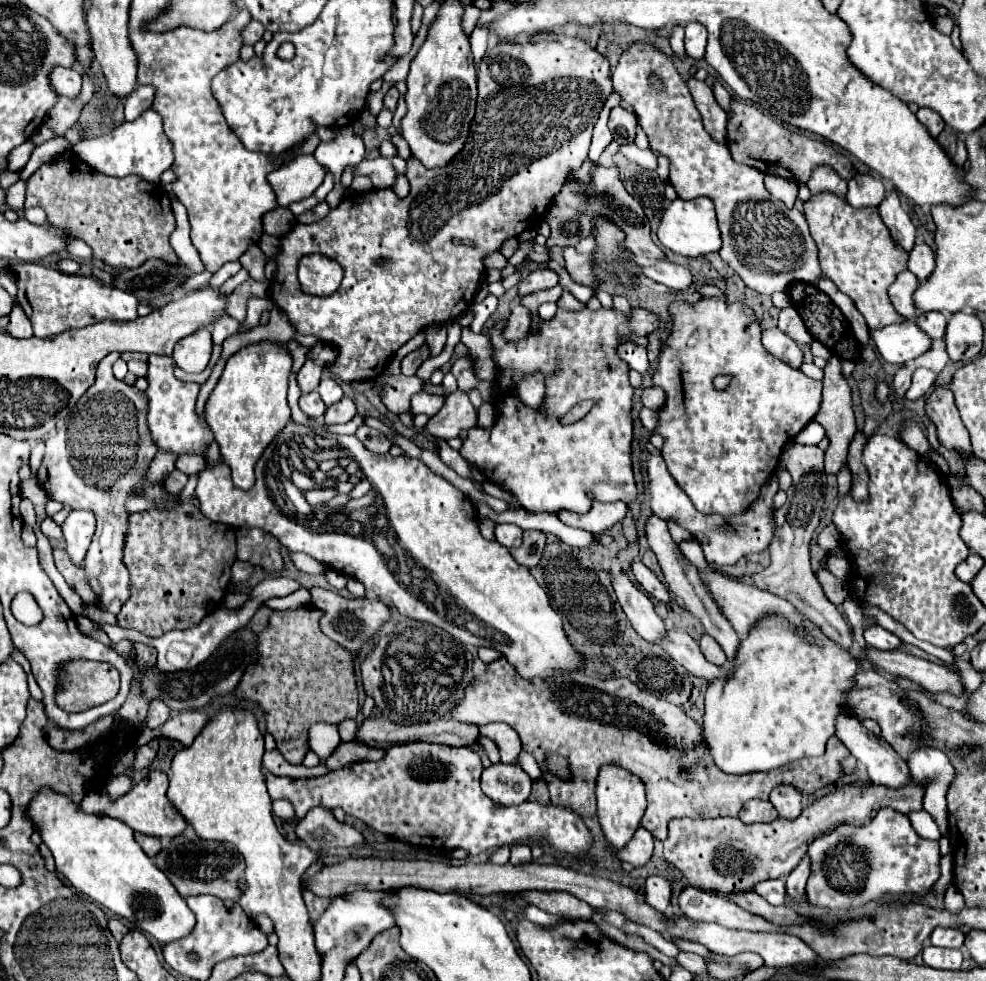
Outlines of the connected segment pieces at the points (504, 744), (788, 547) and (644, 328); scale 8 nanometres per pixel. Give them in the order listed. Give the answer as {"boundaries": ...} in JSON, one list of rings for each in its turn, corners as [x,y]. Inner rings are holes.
{"boundaries":[[[[485,724],[485,726],[479,726],[479,732],[487,738],[495,740],[499,754],[501,754],[501,762],[515,764],[515,760],[521,752],[521,742],[519,742],[519,736],[507,724]]],[[[795,444],[795,448],[783,452],[781,460],[787,462],[787,470],[793,476],[793,484],[787,490],[787,502],[775,512],[777,528],[775,528],[775,538],[769,546],[771,564],[763,572],[751,576],[751,580],[757,588],[787,598],[799,610],[799,614],[815,622],[815,626],[819,626],[829,640],[837,642],[843,648],[851,648],[853,640],[849,636],[849,626],[843,620],[841,612],[823,594],[823,588],[817,582],[809,562],[809,542],[819,524],[819,514],[825,500],[827,474],[823,470],[823,450],[809,444]]],[[[635,306],[629,310],[629,316],[619,312],[617,308],[581,308],[581,310],[565,310],[559,308],[551,320],[539,320],[537,330],[529,330],[529,334],[517,342],[511,342],[503,336],[507,328],[507,320],[497,320],[493,328],[487,332],[493,348],[493,360],[497,364],[495,378],[495,422],[491,428],[471,428],[461,446],[461,456],[475,466],[489,482],[501,486],[511,492],[519,504],[529,512],[559,512],[573,510],[579,514],[589,512],[593,500],[599,502],[625,502],[633,504],[637,500],[637,482],[633,474],[631,460],[631,442],[633,442],[633,388],[629,384],[629,366],[619,360],[617,348],[623,344],[623,336],[649,336],[659,328],[659,314]],[[531,374],[541,374],[545,380],[545,398],[539,408],[531,408],[523,404],[517,394],[517,386]],[[593,398],[597,404],[577,422],[563,424],[561,418],[579,402]],[[587,494],[593,494],[593,500]]]]}

